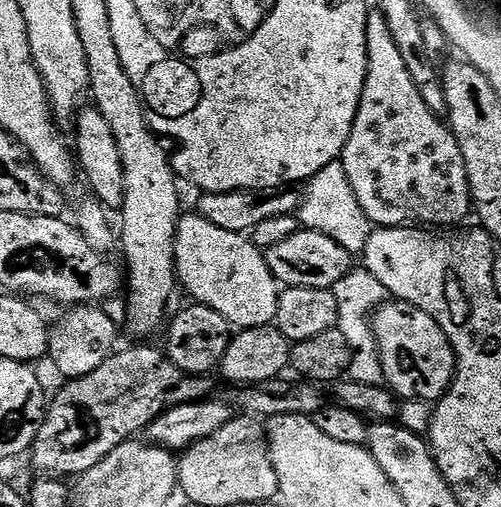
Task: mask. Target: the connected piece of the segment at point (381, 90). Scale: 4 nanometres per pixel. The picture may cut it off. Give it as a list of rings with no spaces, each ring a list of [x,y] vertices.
[[[367,37],[367,59],[370,57],[373,57],[373,64],[367,63],[365,86],[355,123],[339,158],[347,171],[347,179],[351,179],[351,187],[355,187],[355,199],[359,199],[359,207],[367,211],[374,226],[386,229],[459,224],[465,216],[470,216],[471,202],[467,167],[453,130],[440,116],[432,113],[423,96],[419,95],[407,71],[407,64],[395,45],[395,39]]]

